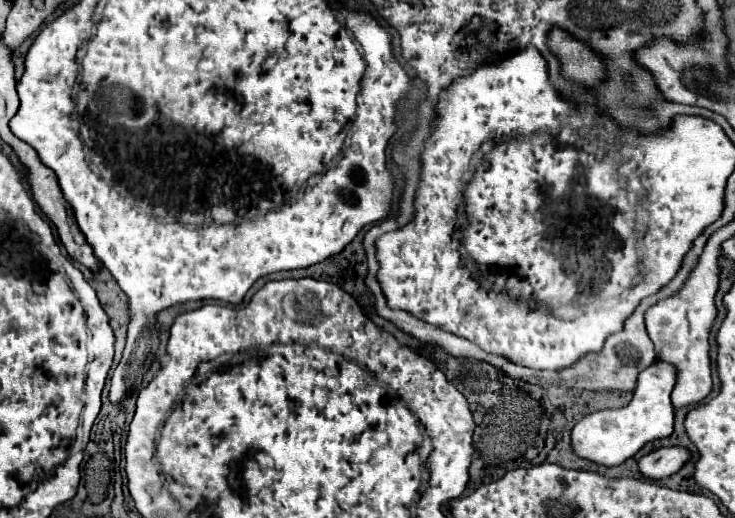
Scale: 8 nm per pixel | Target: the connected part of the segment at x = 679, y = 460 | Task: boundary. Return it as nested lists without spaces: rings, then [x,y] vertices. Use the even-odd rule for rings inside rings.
[[[677,446],[659,448],[659,450],[645,454],[639,460],[639,472],[645,478],[661,480],[661,478],[675,474],[687,460],[689,460],[689,450],[685,448],[677,448]]]

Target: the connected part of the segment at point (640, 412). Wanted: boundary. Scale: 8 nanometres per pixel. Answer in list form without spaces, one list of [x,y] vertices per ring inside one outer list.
[[[655,362],[639,374],[633,400],[625,408],[597,410],[583,416],[571,430],[571,448],[579,458],[603,464],[619,466],[647,442],[665,438],[673,432],[673,404],[671,390],[675,386],[675,368],[665,362]]]

